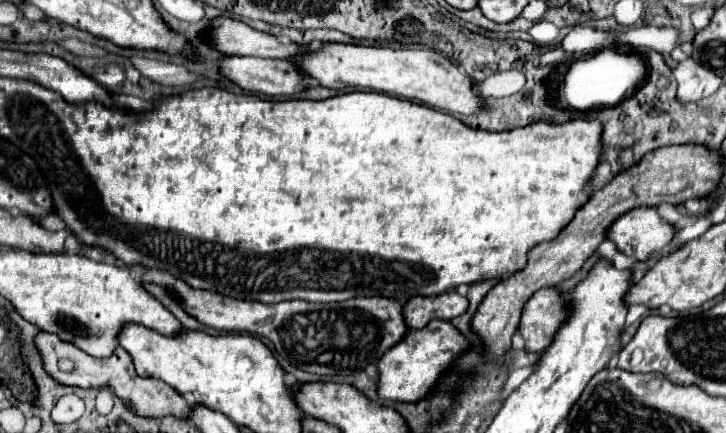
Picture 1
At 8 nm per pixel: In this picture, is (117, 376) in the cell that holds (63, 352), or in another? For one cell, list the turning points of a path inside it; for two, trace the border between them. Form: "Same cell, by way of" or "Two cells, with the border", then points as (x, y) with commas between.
Same cell, by way of (88, 366)

